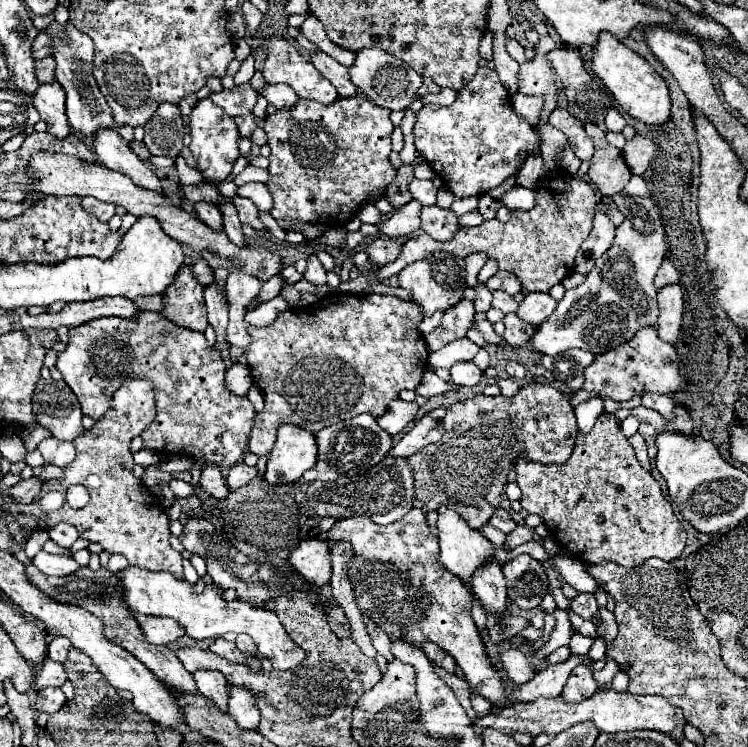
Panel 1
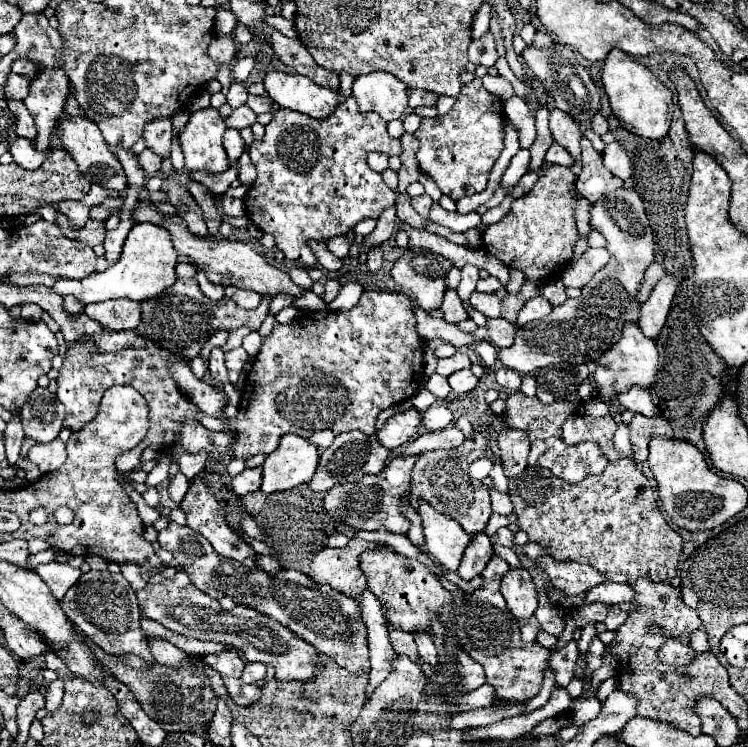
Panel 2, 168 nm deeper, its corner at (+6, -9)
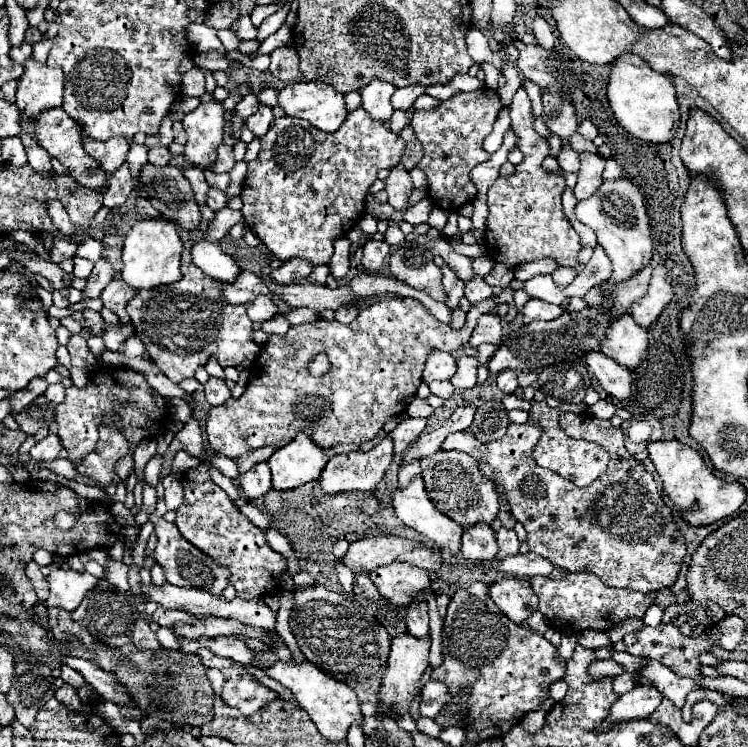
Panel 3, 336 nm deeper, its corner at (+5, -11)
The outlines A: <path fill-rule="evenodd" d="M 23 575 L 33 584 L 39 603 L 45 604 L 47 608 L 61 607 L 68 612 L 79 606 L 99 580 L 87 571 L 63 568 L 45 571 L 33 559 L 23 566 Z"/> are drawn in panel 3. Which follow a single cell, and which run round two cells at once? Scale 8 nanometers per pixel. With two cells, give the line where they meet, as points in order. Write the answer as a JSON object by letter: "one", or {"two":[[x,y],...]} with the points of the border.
{"A":{"two":[[47,571],[45,574],[45,584],[48,595],[44,602]]}}

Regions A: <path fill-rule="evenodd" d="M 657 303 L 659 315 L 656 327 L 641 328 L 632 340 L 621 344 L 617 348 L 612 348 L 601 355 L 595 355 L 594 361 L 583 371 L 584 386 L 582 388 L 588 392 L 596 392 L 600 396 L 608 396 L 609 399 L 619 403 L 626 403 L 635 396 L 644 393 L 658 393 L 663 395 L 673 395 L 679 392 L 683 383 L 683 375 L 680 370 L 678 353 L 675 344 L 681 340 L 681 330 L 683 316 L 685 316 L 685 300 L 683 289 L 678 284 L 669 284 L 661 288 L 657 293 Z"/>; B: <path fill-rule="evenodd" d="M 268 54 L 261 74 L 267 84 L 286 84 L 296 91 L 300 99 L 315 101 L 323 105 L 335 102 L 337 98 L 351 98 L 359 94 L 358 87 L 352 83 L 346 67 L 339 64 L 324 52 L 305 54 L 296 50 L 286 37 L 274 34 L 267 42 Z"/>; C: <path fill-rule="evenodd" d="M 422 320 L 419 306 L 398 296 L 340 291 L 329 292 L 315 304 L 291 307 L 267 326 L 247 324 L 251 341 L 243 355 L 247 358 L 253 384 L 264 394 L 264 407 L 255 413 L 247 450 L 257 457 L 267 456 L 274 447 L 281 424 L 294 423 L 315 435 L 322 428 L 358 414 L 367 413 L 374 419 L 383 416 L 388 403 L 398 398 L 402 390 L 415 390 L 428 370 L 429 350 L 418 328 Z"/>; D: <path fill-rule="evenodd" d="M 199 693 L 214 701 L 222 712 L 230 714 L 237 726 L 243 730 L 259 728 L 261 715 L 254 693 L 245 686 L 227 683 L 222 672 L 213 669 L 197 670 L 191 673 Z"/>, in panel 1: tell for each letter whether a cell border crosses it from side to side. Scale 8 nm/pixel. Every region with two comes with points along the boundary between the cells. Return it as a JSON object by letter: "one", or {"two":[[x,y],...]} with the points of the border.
{"A":{"two":[[656,327],[657,335],[664,341],[674,345]]},"B":{"two":[[308,54],[309,61],[335,87],[338,97]]},"C":"one","D":{"two":[[227,683],[227,698],[227,712]]}}

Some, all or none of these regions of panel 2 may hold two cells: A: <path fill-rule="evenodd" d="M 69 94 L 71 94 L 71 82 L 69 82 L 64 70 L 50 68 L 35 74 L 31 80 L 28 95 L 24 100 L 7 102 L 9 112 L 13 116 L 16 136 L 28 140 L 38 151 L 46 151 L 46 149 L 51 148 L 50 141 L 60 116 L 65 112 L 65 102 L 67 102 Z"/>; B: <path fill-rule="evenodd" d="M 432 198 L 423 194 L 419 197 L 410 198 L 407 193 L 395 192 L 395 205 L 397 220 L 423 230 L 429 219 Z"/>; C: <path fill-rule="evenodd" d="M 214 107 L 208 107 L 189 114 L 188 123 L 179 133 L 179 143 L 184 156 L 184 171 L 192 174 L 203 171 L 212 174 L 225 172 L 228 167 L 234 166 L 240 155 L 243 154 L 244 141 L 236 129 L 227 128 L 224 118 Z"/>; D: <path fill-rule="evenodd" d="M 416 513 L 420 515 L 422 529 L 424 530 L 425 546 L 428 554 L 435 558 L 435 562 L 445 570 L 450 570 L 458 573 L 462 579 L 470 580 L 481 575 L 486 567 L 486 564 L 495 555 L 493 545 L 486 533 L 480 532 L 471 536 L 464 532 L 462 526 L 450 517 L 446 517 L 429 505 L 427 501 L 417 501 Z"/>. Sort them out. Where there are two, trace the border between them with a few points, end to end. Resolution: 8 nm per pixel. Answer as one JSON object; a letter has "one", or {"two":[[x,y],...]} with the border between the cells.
{"A":{"two":[[23,101],[25,108],[31,114],[36,130],[33,145]]},"B":{"two":[[411,198],[411,206],[422,217],[427,219]]},"C":{"two":[[226,127],[221,137],[221,144],[230,166]]},"D":{"two":[[472,536],[464,547],[457,570]]}}

